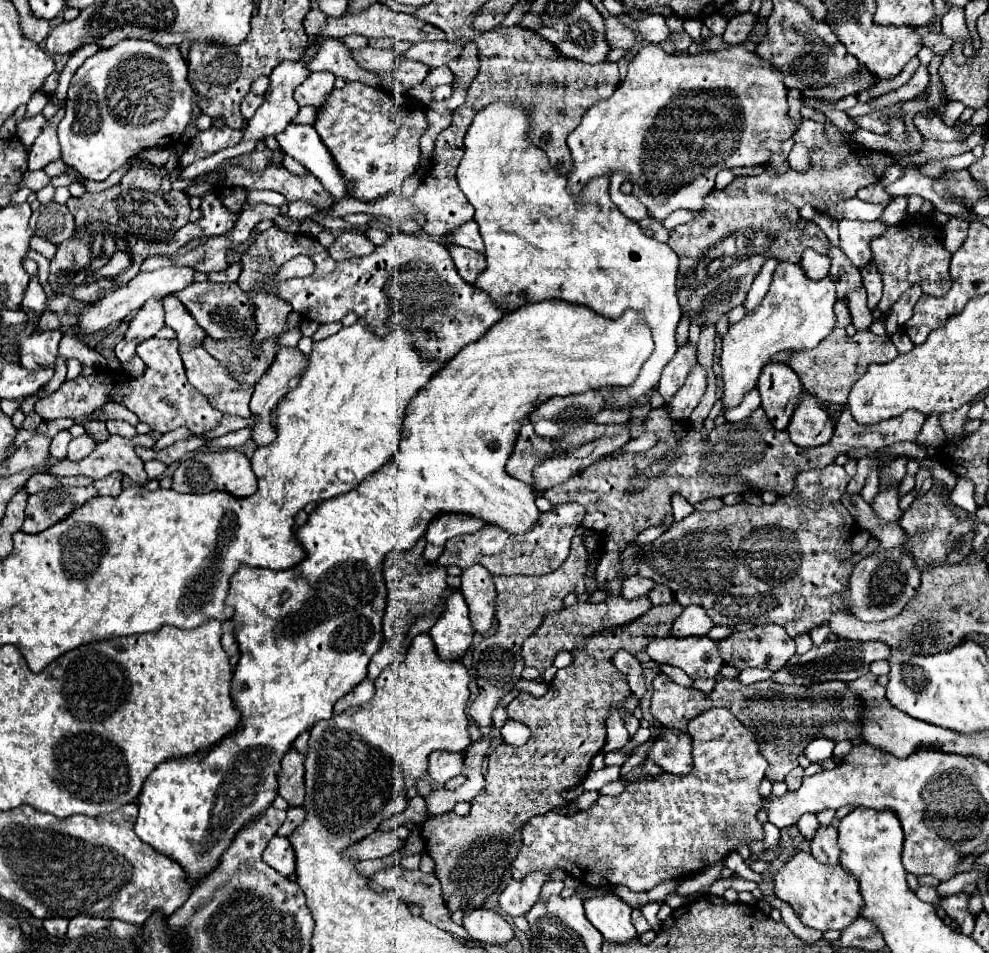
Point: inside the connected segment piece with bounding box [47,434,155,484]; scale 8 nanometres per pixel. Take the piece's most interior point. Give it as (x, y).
(117, 454)

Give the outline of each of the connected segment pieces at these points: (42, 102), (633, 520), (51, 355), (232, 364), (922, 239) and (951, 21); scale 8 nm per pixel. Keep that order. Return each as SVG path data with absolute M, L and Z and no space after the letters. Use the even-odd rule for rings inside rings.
M40 88L32 96L31 100L27 103L27 111L25 118L31 118L38 113L41 113L44 107L47 105L47 95L43 88Z
M665 406L651 410L651 414L645 420L647 430L655 432L659 436L659 444L647 452L641 454L615 454L613 460L605 462L605 464L597 464L597 466L589 466L583 472L575 474L569 482L563 482L555 488L549 488L543 496L553 504L563 504L563 502L577 502L585 506L585 528L591 528L595 532L599 532L601 540L605 538L605 554L597 566L597 580L599 584L609 590L609 594L619 594L621 588L621 580L619 580L619 556L621 552L629 546L629 542L645 528L649 526L657 526L661 524L665 514L671 514L671 498L675 494L683 494L691 504L697 504L701 500L713 498L713 496L725 496L725 494L745 494L745 492L763 492L773 488L777 492L777 478L795 478L795 476L777 476L777 468L785 468L785 472L789 472L789 468L793 468L793 460L797 460L797 454L801 456L801 448L797 448L791 440L789 434L785 430L777 430L773 428L773 424L769 422L769 418L765 416L763 408L757 408L749 418L741 420L741 422L727 422L723 426L713 428L711 432L695 432L691 428L683 428L677 426L673 428L673 420L667 416Z
M31 316L31 322L19 336L19 360L25 368L37 368L37 366L53 366L57 358L57 346L61 340L61 330L51 332L37 332L35 322L39 316Z
M209 336L203 340L203 348L215 356L231 376L245 388L255 388L261 376L265 376L267 368L271 368L275 354L279 350L275 338L263 340L261 346L255 344L255 338L241 340L211 340Z
M923 216L921 220L913 218L905 224L905 228L889 228L889 232L873 240L873 262L883 278L883 298L877 310L885 314L899 300L899 296L907 292L907 286L913 284L921 284L923 292L929 296L947 294L951 288L949 260L951 254L943 250L943 236L929 216Z
M945 2L945 10L947 10L947 12L941 16L941 30L943 30L947 36L951 36L951 38L967 36L967 26L965 26L963 8Z

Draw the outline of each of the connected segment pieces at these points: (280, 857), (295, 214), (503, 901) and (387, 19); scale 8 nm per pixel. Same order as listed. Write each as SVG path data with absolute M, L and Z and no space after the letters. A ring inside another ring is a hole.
M275 836L269 842L269 848L263 852L263 860L283 876L291 876L295 872L293 846L289 844L289 838L285 836Z
M297 200L297 202L289 204L289 212L287 212L287 216L291 216L293 220L299 220L299 218L307 218L309 214L315 214L315 210L317 210L315 204L309 204L309 202Z
M531 872L523 880L511 880L499 894L499 906L509 916L525 916L535 904L541 886L551 878L551 872Z
M377 2L371 4L369 8L363 8L361 12L345 12L339 18L326 17L317 6L314 6L304 18L305 32L308 36L323 34L323 36L335 36L343 38L347 34L359 34L365 38L381 38L381 36L391 36L395 40L409 40L409 42L423 42L423 40L445 40L445 32L441 28L435 28L431 24L425 24L419 20L415 14L397 14L389 6Z

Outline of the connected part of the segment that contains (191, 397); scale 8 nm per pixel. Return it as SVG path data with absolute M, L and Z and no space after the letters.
M149 338L137 346L137 354L143 356L145 374L139 378L125 378L125 374L111 370L97 370L91 376L75 378L63 382L61 388L41 400L35 402L35 412L43 420L71 418L77 424L85 424L91 420L93 410L101 408L105 402L117 402L127 406L131 412L139 416L143 424L159 434L167 434L177 428L187 428L193 434L203 434L221 424L223 414L217 412L205 396L201 396L185 376L185 368L181 364L181 356L177 352L177 340L159 340Z

